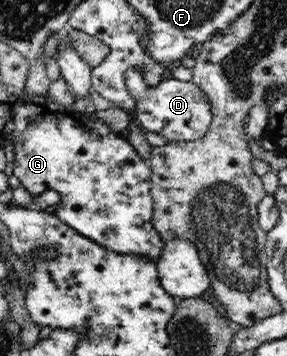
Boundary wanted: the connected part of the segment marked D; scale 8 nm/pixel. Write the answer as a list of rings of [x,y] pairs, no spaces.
[[[131,67],[125,71],[125,87],[136,99],[136,121],[139,121],[137,124],[145,132],[159,133],[171,142],[193,141],[207,133],[213,117],[212,107],[210,98],[196,83],[167,76],[155,87],[148,87],[144,82],[141,67]]]

